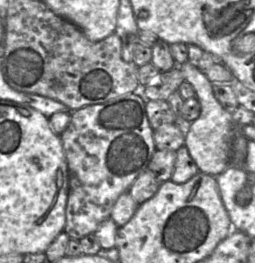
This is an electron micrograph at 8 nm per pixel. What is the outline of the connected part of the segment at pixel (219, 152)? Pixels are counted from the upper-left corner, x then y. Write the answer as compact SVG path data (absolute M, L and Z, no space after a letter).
M188 61L181 65L177 64L176 67L179 67L185 81L193 86L196 98L201 105L200 116L190 124L185 146L196 163L199 172L216 177L230 166L230 147L238 126L234 123L232 114L227 112L215 98L212 88L213 83L197 67L196 63Z

